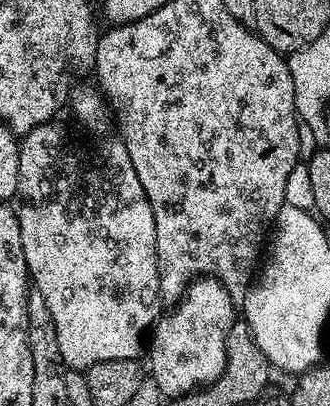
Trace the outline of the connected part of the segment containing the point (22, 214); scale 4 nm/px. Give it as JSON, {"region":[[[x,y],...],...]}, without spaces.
{"region":[[[51,121],[32,129],[21,136],[18,148],[18,194],[22,204],[17,204],[16,214],[20,225],[20,241],[24,245],[24,261],[30,270],[33,290],[39,291],[48,305],[48,313],[52,313],[52,321],[56,325],[56,341],[60,341],[62,362],[67,368],[85,372],[86,368],[100,361],[116,361],[117,359],[138,359],[144,351],[144,336],[153,328],[160,318],[164,304],[160,297],[160,281],[158,280],[158,258],[156,257],[156,221],[152,217],[152,205],[144,193],[144,185],[140,185],[140,177],[136,177],[136,169],[132,169],[132,157],[128,157],[125,143],[115,141],[102,147],[102,155],[73,155],[66,144],[66,135]]]}

